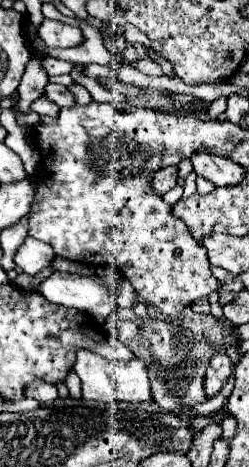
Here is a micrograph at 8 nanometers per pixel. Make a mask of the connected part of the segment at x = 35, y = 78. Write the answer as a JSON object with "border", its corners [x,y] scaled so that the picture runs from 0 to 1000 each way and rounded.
{"border":[[[116,131],[68,191],[76,199],[76,242],[124,242],[124,225],[141,212],[173,203],[173,186],[189,182],[189,156],[165,148],[165,131]]]}

